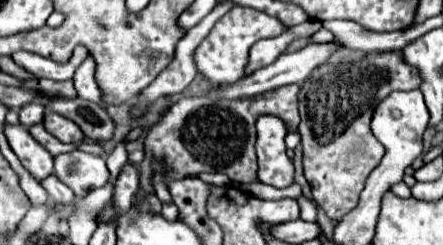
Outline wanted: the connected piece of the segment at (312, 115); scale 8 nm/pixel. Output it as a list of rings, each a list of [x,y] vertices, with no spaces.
[[[392,51],[392,53],[370,53],[364,61],[356,65],[344,65],[344,67],[328,67],[320,65],[316,67],[310,77],[304,81],[298,101],[300,101],[300,125],[298,131],[302,135],[302,165],[304,165],[304,175],[306,181],[312,187],[312,197],[318,203],[318,207],[334,221],[344,219],[356,205],[358,197],[362,193],[362,187],[370,175],[370,171],[380,163],[384,157],[384,147],[382,143],[372,135],[370,131],[370,119],[372,111],[382,101],[388,93],[392,91],[410,91],[420,86],[418,71],[402,61],[402,55]]]

